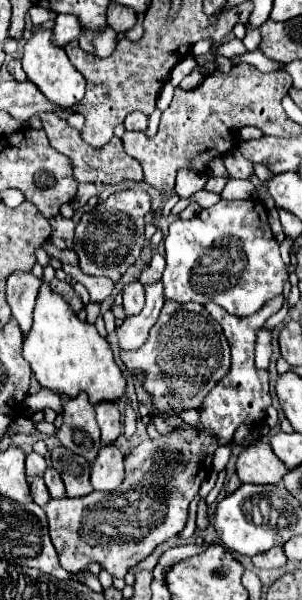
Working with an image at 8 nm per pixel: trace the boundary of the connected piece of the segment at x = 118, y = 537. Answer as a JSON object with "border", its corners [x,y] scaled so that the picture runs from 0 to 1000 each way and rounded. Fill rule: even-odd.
{"border":[[[937,492],[884,502],[858,522],[825,528],[785,528],[752,522],[712,505],[685,505],[679,515],[732,538],[738,555],[765,578],[765,612],[752,628],[699,648],[659,678],[659,708],[573,715],[526,732],[493,732],[454,742],[414,762],[414,802],[368,822],[295,822],[288,828],[209,828],[175,832],[149,845],[162,865],[162,892],[195,922],[209,948],[248,955],[295,935],[328,935],[334,945],[374,962],[414,962],[434,945],[493,928],[507,915],[553,898],[593,892],[626,865],[626,838],[659,822],[659,808],[699,788],[692,765],[732,738],[758,738],[772,722],[798,708],[851,715],[877,702],[877,685],[897,675],[891,618],[851,615],[838,605],[844,562],[877,535],[917,522],[937,508]],[[606,735],[613,742],[593,742]],[[613,752],[613,758],[606,758]]]}

